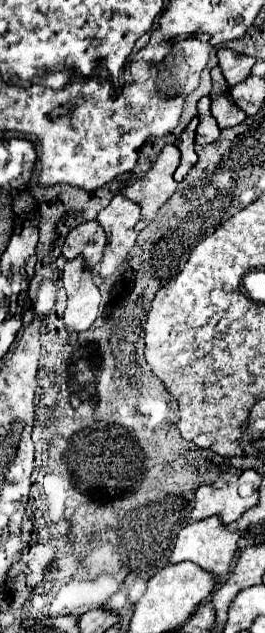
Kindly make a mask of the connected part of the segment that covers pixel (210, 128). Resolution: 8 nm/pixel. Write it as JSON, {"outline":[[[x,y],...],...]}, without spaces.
{"outline":[[[203,97],[199,101],[199,105],[197,105],[199,107],[199,127],[197,127],[197,143],[199,145],[213,143],[219,137],[219,133],[221,133],[221,129],[217,127],[217,121],[211,115],[209,105],[211,105],[209,97]]]}

